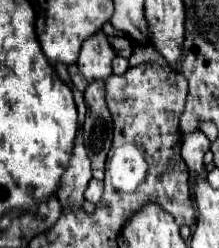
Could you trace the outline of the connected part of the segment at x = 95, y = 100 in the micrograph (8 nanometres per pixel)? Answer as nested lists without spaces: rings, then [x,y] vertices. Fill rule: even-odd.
[[[94,80],[84,92],[86,120],[82,126],[82,140],[92,160],[92,176],[104,180],[104,162],[112,146],[112,118],[104,102],[104,82]]]

